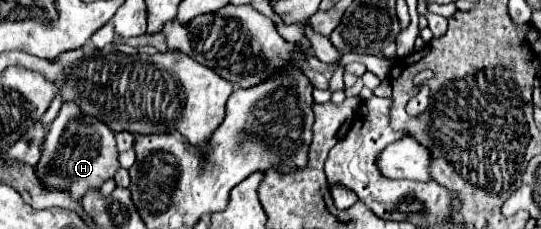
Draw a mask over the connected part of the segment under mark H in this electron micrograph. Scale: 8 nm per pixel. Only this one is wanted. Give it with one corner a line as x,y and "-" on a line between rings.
65,101
49,127
47,145
43,145
43,157
35,169
47,189
67,189
67,193
79,201
87,189
99,189
101,183
111,179
119,169
113,131
97,117
83,113
73,101

